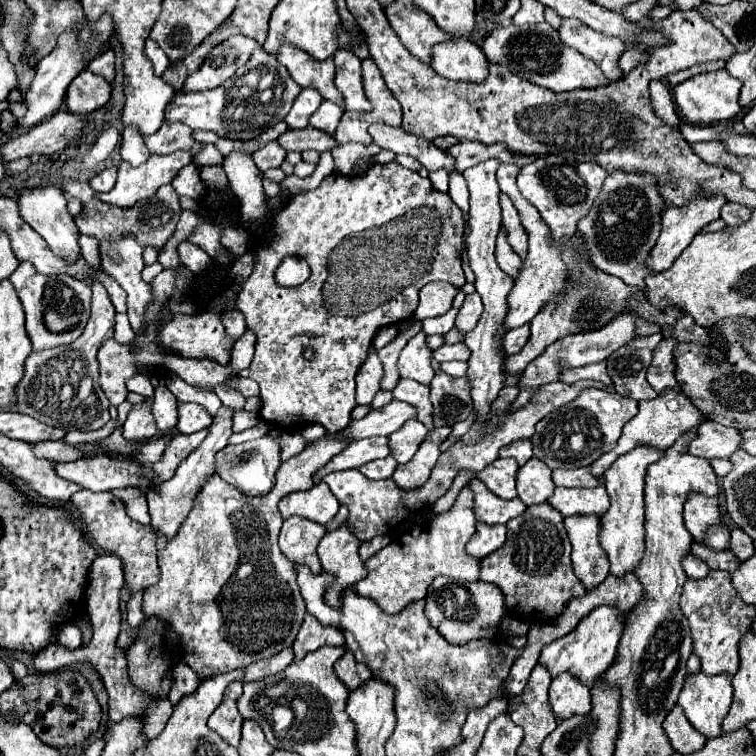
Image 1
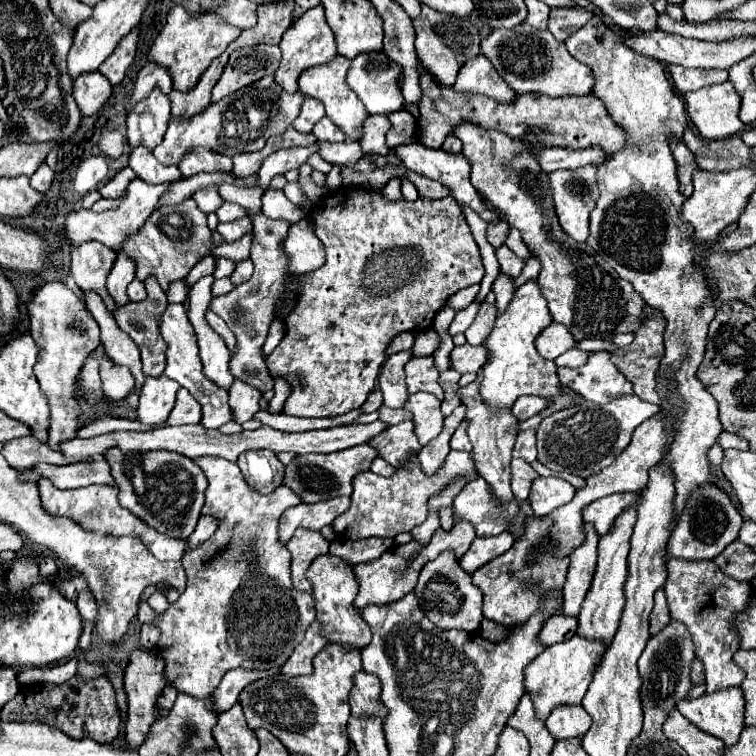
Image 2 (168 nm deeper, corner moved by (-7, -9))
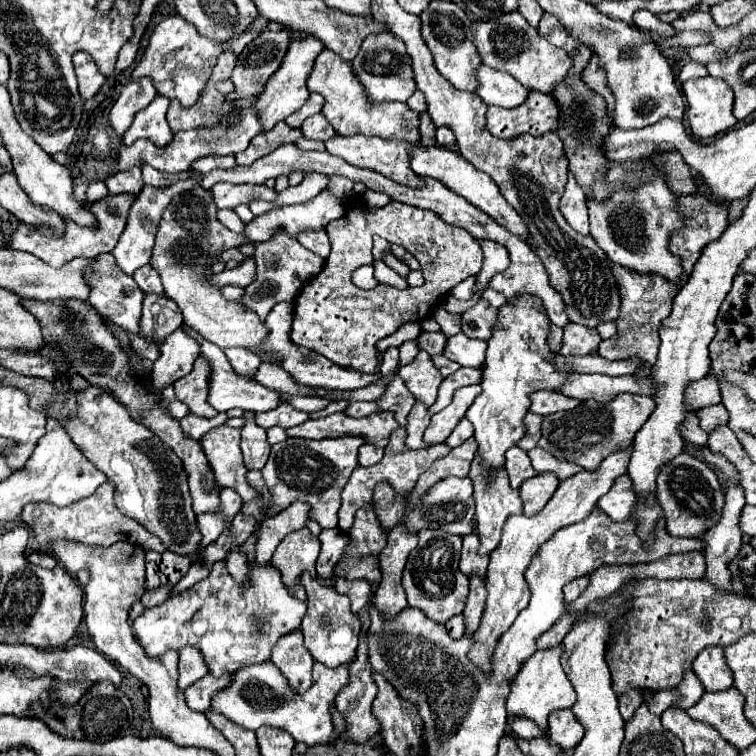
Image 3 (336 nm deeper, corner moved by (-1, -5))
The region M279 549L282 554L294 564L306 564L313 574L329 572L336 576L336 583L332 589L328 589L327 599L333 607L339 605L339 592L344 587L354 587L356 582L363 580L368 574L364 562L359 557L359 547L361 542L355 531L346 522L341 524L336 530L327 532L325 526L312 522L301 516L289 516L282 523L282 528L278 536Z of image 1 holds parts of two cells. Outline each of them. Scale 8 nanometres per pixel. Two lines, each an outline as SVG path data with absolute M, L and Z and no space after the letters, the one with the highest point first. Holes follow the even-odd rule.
M289 516L282 523L278 536L279 549L294 564L306 564L313 574L323 572L317 545L327 532L325 526L301 516Z
M345 522L336 530L326 532L321 541L319 541L319 545L317 545L318 558L324 572L329 572L336 576L335 585L332 586L332 589L328 589L327 593L328 603L333 607L338 607L339 592L344 587L354 587L356 582L360 582L368 574L364 562L359 557L359 547L361 547L361 544L359 538L355 536L355 531Z

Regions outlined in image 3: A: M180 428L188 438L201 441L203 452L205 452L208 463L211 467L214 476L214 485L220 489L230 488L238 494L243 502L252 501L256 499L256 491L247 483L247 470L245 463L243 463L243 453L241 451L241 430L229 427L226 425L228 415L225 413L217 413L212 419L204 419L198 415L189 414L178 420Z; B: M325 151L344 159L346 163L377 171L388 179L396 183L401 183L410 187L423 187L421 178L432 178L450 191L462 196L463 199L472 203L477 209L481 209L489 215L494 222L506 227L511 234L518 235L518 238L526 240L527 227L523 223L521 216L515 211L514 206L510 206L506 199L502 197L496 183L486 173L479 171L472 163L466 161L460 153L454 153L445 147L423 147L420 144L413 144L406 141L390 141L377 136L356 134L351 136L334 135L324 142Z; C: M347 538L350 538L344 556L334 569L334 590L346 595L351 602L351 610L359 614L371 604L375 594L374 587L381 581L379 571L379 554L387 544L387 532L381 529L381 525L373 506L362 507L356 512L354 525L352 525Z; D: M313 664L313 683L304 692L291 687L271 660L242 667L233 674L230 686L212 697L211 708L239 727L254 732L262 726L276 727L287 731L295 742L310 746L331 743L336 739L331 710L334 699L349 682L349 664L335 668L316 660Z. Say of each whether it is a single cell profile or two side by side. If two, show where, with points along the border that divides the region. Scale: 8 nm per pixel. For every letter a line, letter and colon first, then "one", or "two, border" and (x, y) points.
A: two, border (225, 424), (208, 430), (201, 437), (201, 440)
B: two, border (413, 144), (408, 150), (409, 166), (420, 178)
C: two, border (335, 576), (345, 575), (350, 578), (366, 578), (374, 586)
D: one

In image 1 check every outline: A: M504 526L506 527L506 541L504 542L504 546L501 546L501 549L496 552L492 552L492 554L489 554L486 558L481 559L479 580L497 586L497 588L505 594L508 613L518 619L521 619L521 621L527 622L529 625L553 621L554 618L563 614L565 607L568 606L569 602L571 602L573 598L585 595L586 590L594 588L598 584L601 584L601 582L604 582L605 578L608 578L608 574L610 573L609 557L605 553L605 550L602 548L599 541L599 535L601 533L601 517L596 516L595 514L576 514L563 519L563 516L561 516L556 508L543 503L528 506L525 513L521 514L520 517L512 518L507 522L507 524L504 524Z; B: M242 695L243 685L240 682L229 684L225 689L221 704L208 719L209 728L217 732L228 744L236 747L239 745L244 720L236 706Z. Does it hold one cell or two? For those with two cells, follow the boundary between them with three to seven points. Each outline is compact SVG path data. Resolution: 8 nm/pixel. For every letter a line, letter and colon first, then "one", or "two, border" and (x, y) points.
A: two, border (564, 519), (564, 530), (571, 546), (569, 556), (572, 569), (586, 589)
B: one

